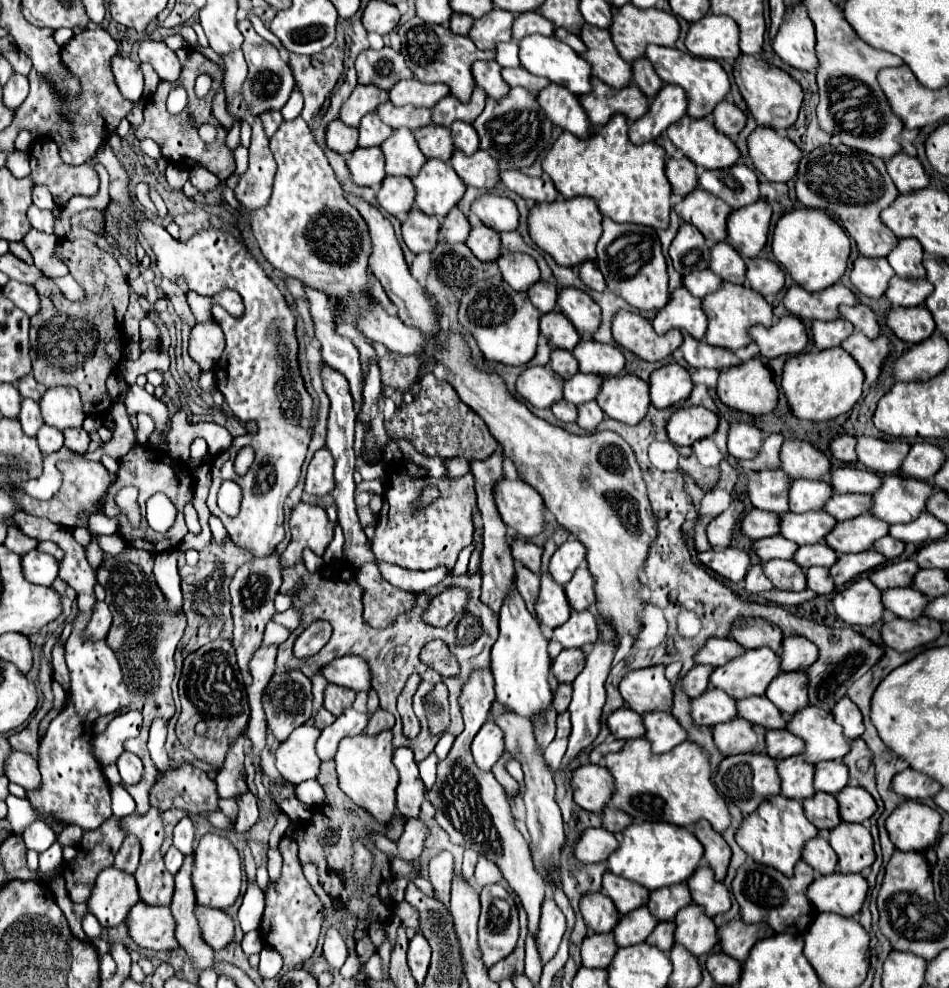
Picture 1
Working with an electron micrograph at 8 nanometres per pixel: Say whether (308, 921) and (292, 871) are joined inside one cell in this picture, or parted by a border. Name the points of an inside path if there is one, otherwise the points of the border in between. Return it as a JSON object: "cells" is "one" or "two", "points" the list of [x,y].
{"cells":"one","points":[[304,904]]}

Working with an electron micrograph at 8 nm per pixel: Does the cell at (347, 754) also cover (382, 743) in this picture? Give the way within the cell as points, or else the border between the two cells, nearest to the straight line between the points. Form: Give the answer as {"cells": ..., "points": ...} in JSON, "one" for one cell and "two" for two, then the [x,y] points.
{"cells":"one","points":[[363,758]]}

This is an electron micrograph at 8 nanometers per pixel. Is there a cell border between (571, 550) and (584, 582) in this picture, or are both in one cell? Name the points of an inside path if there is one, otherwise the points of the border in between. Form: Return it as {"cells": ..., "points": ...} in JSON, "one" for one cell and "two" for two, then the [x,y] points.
{"cells":"two","points":[[564,586],[566,585],[566,583],[569,583],[572,580],[574,573],[583,566]]}

